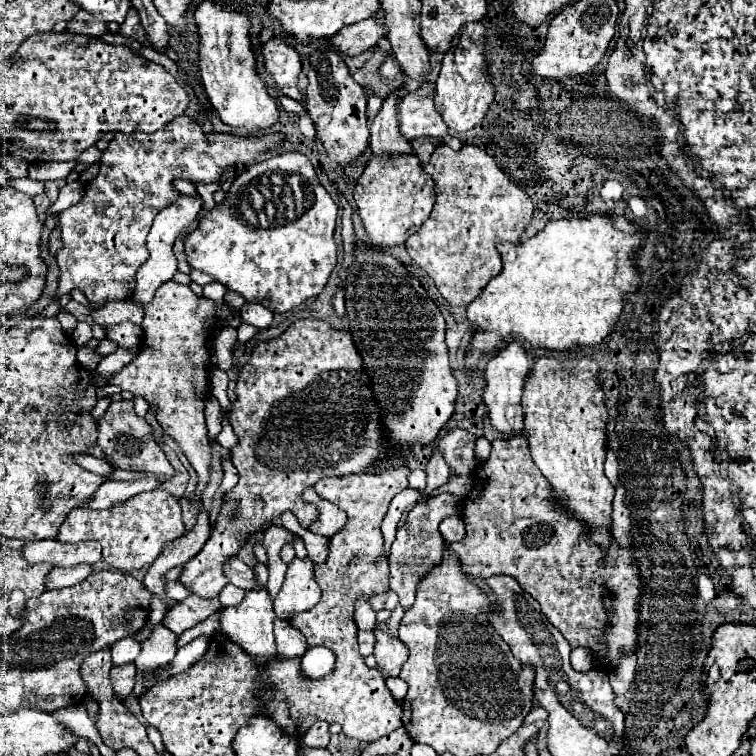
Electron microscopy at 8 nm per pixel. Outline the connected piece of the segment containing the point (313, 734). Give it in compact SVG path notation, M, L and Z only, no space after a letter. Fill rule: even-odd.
M316 721L300 741L300 747L326 747L330 741L330 731L326 721Z

